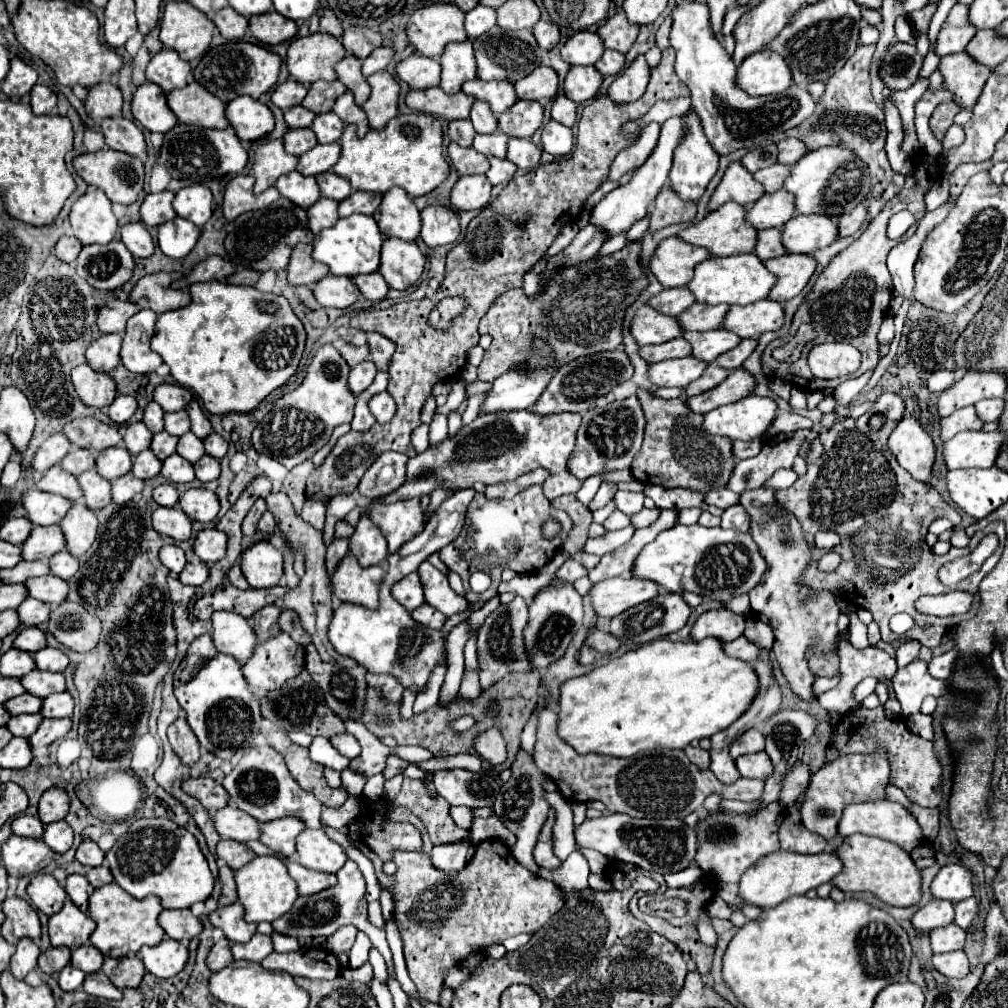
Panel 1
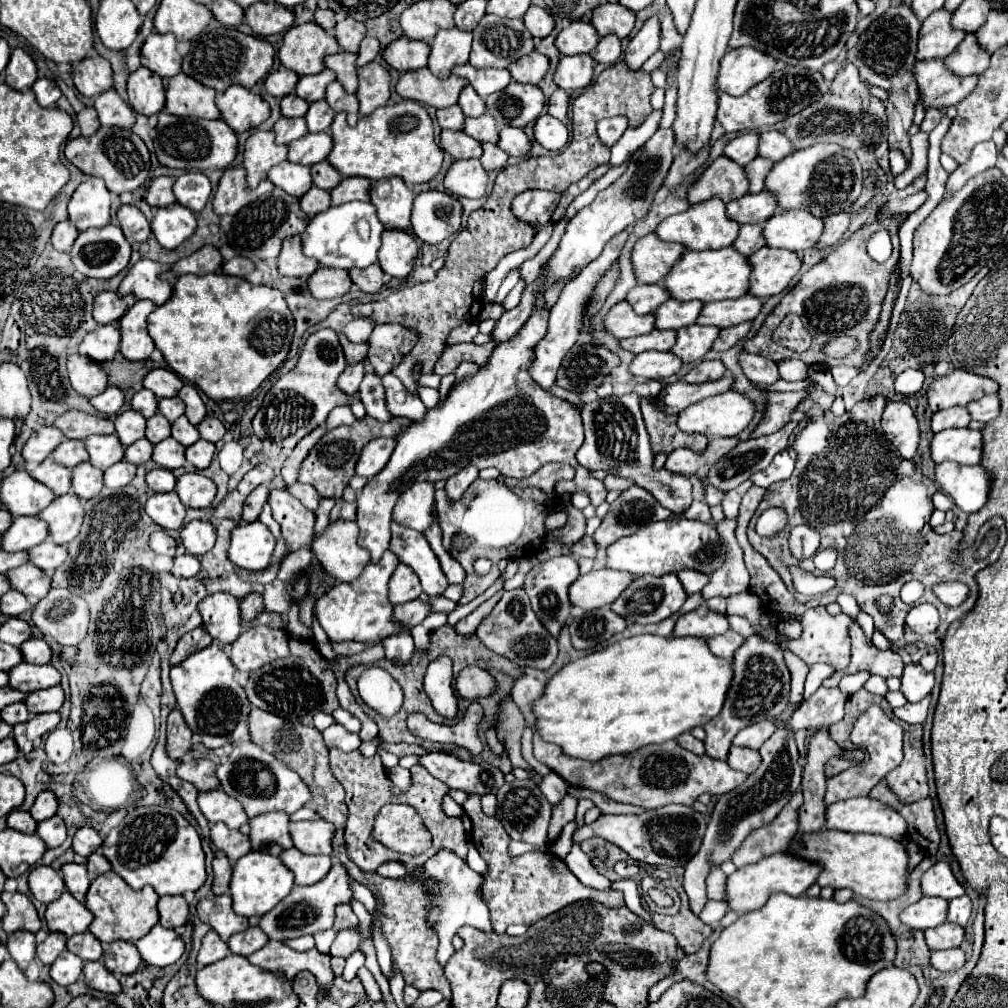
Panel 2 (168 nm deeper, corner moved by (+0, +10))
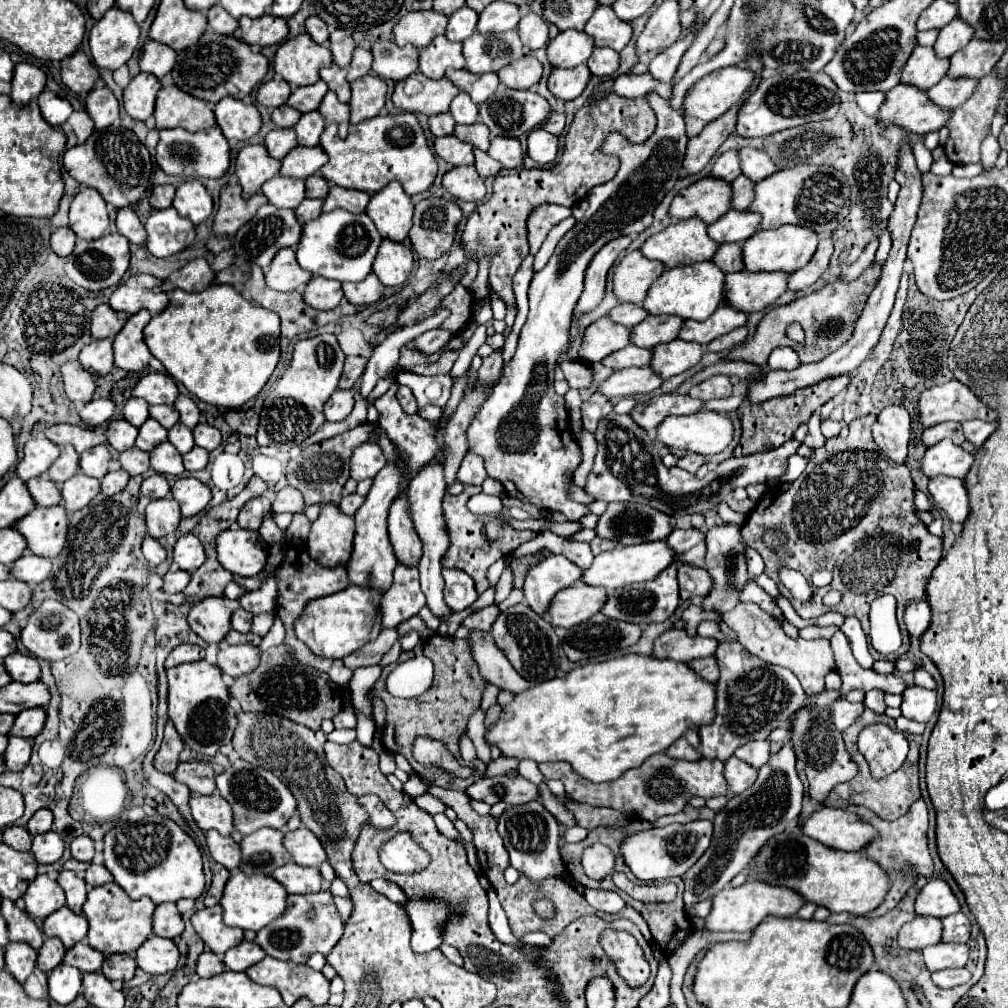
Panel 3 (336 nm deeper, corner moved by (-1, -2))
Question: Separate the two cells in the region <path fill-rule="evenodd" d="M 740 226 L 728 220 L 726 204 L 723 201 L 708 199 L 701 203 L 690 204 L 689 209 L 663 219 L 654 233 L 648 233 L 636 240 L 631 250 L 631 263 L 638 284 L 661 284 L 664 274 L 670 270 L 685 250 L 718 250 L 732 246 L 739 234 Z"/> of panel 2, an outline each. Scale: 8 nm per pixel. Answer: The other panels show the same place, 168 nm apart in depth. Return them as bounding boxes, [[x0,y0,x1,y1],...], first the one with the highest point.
[[654,199,740,251],[631,233,685,284]]

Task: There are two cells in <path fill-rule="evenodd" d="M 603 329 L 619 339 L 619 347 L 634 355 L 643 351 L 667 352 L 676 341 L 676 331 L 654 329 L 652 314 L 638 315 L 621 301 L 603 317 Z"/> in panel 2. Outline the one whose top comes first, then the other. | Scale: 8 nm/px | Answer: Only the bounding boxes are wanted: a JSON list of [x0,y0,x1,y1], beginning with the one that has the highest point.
[[603,301,654,340],[619,329,676,355]]

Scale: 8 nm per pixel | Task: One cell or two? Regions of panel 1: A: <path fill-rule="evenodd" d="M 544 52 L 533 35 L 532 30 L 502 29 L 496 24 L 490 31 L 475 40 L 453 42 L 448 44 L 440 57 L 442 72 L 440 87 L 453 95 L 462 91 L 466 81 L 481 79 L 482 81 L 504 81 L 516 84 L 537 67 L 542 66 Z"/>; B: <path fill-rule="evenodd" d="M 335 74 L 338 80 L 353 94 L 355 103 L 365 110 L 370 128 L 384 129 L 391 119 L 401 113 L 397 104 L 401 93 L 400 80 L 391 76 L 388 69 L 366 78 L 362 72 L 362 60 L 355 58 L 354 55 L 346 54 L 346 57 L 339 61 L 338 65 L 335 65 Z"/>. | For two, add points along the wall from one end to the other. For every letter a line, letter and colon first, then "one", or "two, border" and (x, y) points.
A: two, border (472, 40), (471, 46), (476, 63), (476, 75), (478, 77)
B: two, border (366, 78), (371, 89), (362, 106)

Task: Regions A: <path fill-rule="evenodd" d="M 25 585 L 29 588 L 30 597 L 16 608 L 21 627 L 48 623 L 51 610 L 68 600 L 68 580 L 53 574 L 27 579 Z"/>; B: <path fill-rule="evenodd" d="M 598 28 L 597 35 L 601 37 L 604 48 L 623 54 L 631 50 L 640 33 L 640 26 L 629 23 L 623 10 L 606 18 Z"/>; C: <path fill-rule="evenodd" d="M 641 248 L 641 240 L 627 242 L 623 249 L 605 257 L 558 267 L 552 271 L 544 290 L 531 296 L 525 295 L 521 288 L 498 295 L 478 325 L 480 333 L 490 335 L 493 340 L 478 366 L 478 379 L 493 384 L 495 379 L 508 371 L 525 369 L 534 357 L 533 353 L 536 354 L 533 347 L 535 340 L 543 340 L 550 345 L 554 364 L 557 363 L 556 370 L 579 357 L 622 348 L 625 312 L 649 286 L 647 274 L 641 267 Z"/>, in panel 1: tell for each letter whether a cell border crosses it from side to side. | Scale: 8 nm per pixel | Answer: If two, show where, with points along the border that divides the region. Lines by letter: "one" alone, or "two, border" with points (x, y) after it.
A: two, border (30, 597), (33, 596), (48, 602), (53, 607)
B: one
C: one

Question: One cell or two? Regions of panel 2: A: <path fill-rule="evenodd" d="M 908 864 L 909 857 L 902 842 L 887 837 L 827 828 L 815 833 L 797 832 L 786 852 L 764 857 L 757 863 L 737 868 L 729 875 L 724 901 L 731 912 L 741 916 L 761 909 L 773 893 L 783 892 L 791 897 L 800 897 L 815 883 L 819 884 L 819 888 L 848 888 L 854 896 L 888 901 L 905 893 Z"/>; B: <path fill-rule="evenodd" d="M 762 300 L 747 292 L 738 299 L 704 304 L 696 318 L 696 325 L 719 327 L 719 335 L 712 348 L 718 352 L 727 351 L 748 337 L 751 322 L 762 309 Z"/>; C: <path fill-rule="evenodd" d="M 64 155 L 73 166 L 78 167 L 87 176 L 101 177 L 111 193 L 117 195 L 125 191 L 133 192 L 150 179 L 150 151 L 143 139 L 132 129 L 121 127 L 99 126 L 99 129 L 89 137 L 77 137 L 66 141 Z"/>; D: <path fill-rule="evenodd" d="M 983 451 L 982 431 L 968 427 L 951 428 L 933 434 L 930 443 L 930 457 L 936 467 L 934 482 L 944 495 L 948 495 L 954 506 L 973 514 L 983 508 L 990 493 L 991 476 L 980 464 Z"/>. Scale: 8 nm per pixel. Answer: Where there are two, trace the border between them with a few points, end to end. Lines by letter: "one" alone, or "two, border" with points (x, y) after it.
A: two, border (786, 852), (817, 864), (820, 869), (816, 876), (816, 882)
B: two, border (750, 322), (744, 320), (719, 330)
C: one
D: two, border (936, 464), (943, 460), (953, 460), (969, 465), (979, 464)

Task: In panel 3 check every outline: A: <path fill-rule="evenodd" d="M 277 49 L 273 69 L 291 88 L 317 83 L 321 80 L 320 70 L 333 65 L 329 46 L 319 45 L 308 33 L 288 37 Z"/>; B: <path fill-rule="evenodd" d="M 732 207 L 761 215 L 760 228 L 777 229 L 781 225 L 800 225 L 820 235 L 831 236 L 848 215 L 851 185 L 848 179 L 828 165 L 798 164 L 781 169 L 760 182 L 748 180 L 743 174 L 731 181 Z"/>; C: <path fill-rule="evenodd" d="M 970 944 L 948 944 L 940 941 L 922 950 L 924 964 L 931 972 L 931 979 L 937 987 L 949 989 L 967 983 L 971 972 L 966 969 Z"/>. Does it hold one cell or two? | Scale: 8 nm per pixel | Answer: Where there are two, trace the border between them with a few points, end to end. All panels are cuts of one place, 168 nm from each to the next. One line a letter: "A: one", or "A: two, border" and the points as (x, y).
A: one
B: two, border (756, 182), (754, 196), (748, 206), (749, 209)
C: two, border (963, 967), (941, 968), (931, 972)

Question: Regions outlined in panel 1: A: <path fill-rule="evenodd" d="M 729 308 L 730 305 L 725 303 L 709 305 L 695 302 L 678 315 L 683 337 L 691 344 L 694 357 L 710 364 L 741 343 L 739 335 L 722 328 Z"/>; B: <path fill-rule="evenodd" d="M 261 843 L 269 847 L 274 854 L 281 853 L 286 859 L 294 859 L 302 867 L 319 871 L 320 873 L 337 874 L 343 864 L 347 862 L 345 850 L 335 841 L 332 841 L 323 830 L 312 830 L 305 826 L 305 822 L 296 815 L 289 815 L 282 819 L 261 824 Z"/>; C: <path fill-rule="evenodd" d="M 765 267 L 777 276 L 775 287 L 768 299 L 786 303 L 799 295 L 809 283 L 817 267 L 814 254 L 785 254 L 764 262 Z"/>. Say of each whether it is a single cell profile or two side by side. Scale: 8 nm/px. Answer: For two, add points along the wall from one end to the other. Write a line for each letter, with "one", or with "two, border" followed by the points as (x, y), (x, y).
A: two, border (721, 328), (702, 330), (684, 332)
B: two, border (305, 827), (295, 839), (294, 857)
C: one

